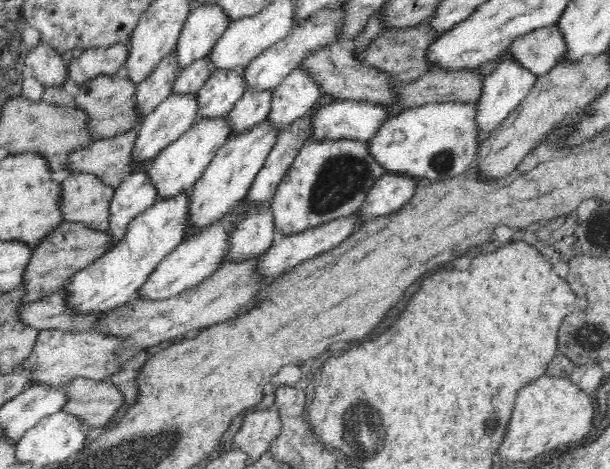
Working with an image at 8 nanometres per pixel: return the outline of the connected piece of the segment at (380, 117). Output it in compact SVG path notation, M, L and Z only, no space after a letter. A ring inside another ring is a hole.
M338 100L312 113L312 136L308 141L349 139L366 142L391 115L382 104Z

